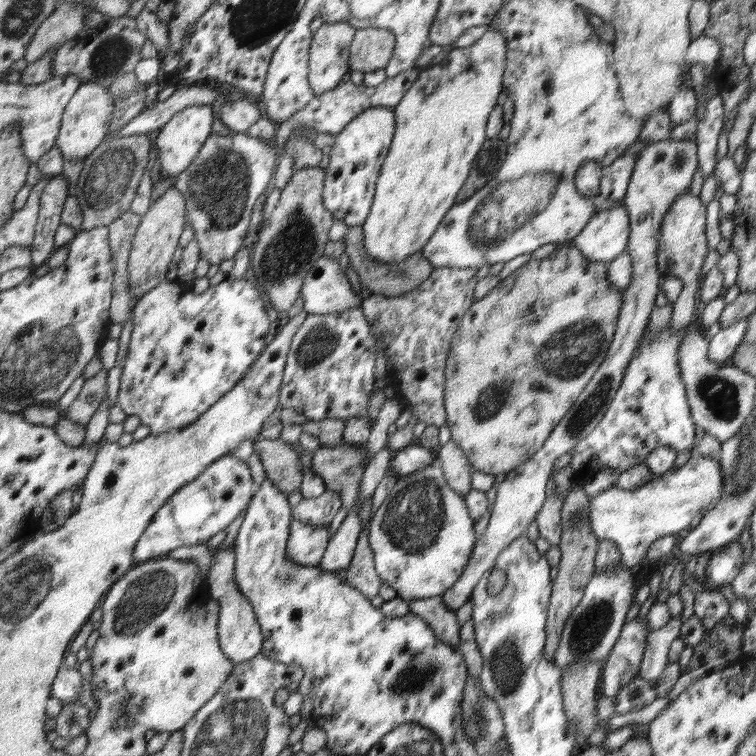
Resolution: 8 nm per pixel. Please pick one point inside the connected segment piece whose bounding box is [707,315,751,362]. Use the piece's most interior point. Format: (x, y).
(725, 342)

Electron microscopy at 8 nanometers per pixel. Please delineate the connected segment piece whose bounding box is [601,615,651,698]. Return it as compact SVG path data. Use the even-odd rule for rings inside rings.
M635 615L621 630L620 638L604 660L601 694L606 698L618 692L639 676L640 665L651 626Z

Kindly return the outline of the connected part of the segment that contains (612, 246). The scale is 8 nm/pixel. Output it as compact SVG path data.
M622 202L622 205L597 212L591 219L587 227L580 232L579 236L573 238L574 247L578 247L582 254L592 261L608 263L614 261L619 254L625 251L630 240L631 222L627 208Z

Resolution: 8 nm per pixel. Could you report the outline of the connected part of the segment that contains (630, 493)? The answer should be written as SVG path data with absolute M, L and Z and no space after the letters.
M694 450L684 466L655 476L640 489L623 490L615 486L588 498L592 532L598 540L608 539L617 544L623 566L638 568L646 563L645 554L652 542L667 534L684 533L697 513L706 515L712 511L720 499L723 484L718 460L702 457Z

